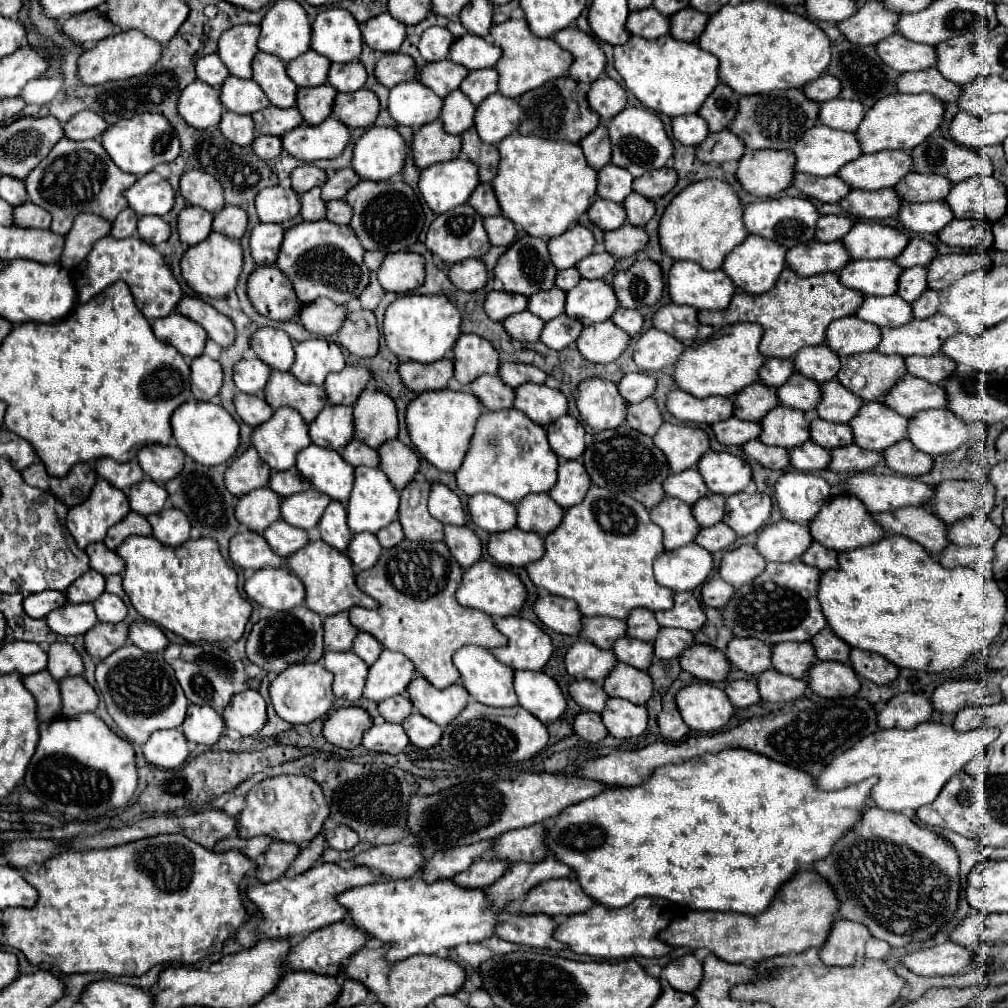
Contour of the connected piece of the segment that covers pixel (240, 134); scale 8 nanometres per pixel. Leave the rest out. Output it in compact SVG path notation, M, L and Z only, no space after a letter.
M223 112L221 122L219 122L219 130L223 132L223 136L229 142L239 144L239 146L249 146L253 142L253 138L255 138L251 116Z

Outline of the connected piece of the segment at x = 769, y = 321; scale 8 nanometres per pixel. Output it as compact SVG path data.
M785 268L769 292L761 296L749 296L745 292L735 292L729 308L721 312L699 312L699 322L721 328L735 322L755 322L763 326L765 334L759 344L759 352L765 358L793 358L803 346L817 346L825 342L825 330L833 320L855 314L861 306L863 294L849 290L837 282L837 274L817 274L809 278L799 278L793 270Z

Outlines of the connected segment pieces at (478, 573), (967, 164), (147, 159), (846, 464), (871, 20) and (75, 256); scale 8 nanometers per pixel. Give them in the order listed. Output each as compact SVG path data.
M487 560L475 562L467 570L463 570L463 580L461 580L461 586L457 590L457 602L461 606L481 610L481 612L485 612L489 616L495 616L495 618L517 614L521 604L525 602L525 596L527 596L525 586L521 584L521 580L515 574L511 574L505 568L501 568L497 564L491 564Z
M929 136L917 148L911 150L913 172L939 174L951 184L971 176L991 176L991 160L971 148L957 146L943 136Z
M135 114L133 118L123 118L109 126L101 134L101 144L109 158L119 166L123 172L129 172L133 176L143 176L153 170L153 166L161 162L173 162L179 156L179 138L173 132L171 124L161 114Z
M841 446L831 450L831 460L829 460L829 470L833 472L865 472L873 468L879 460L883 458L881 452L867 452L861 450L859 446Z
M865 2L859 4L857 12L843 22L837 22L837 28L843 32L843 36L861 46L873 46L881 38L887 38L895 32L895 22L899 14L889 12L883 2Z
M81 214L75 218L69 234L65 236L65 246L59 258L59 264L63 268L77 268L81 260L89 254L95 240L109 234L109 222L103 218L97 218L95 214Z

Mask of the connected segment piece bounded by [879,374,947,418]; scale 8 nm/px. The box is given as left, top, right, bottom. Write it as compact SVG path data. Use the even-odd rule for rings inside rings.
M905 374L879 402L889 406L891 410L903 414L905 418L913 416L919 410L929 408L945 408L945 392L939 384L925 382L921 378L913 378Z

